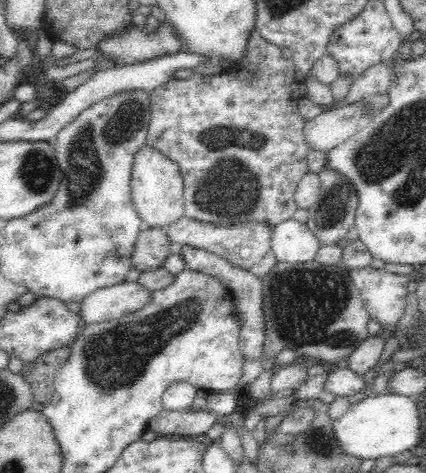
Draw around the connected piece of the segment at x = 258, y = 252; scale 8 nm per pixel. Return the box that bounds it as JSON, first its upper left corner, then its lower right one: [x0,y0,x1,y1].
[165,215,277,278]

